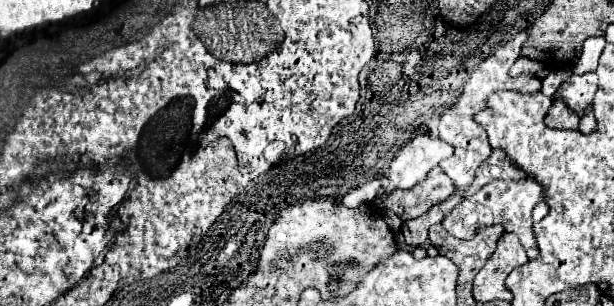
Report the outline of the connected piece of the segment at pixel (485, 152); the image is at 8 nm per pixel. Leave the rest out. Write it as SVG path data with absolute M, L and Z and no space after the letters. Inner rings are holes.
M522 30L522 34L514 34L510 40L506 42L500 42L498 48L494 50L492 56L488 56L478 68L476 72L470 74L458 102L440 118L440 124L438 124L438 134L444 142L450 142L454 146L454 154L448 158L448 160L442 160L440 162L440 168L454 180L454 184L458 186L458 194L462 194L466 190L466 186L474 180L474 172L478 170L478 166L490 156L492 148L488 144L488 136L486 136L486 130L474 120L474 116L482 110L482 106L486 106L486 98L488 94L492 94L494 90L518 90L518 92L538 92L540 90L540 80L532 74L520 74L516 78L512 78L508 74L510 70L510 64L520 56L522 52L522 46L526 44L528 40L528 30ZM494 64L500 64L504 68L494 68Z

